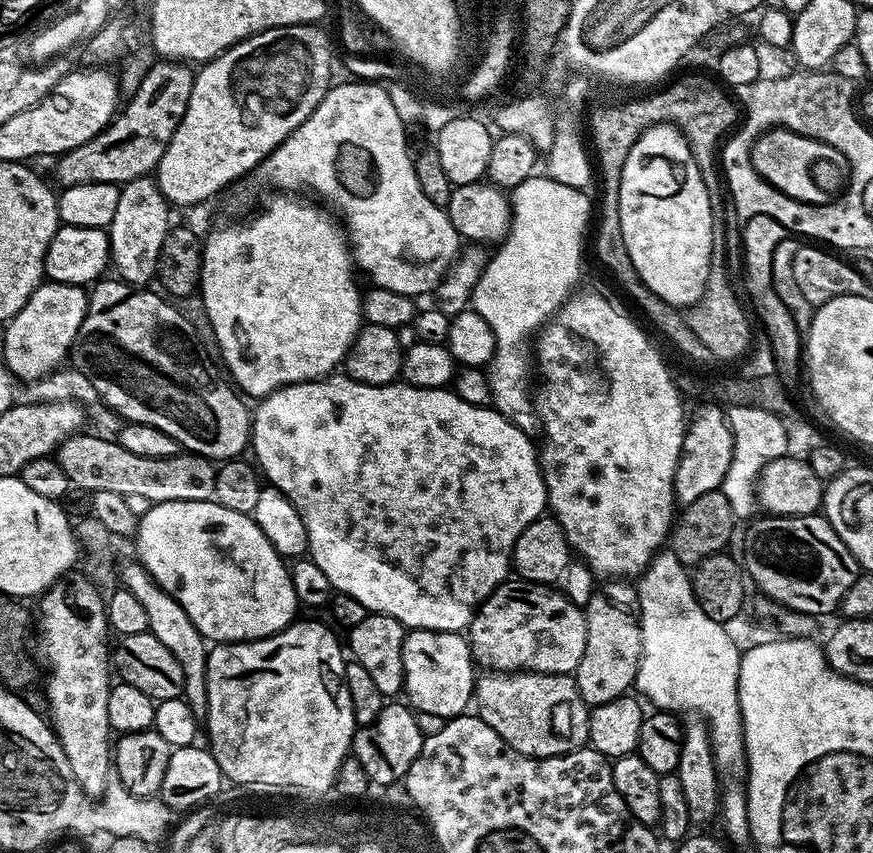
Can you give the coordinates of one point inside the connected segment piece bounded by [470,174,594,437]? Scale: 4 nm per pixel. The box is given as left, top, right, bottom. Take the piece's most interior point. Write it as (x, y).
(527, 283)

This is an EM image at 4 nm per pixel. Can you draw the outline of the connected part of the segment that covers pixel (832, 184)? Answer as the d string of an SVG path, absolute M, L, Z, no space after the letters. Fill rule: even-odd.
M769 128L760 133L752 144L752 165L770 186L807 204L827 204L830 198L845 191L850 179L844 153L830 146L827 140L815 140L791 128Z

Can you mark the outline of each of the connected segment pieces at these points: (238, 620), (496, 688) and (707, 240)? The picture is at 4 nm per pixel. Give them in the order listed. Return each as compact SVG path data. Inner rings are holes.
M215 499L202 502L162 502L153 504L139 524L134 535L136 556L144 569L179 602L182 610L190 614L205 641L243 642L261 640L281 632L297 619L298 601L292 585L289 565L266 542L266 534L258 530L256 521L249 514L238 514L238 510L226 510Z
M489 671L483 675L474 685L475 715L514 750L541 760L565 756L588 744L590 705L580 696L575 675Z
M651 124L634 142L620 179L620 225L635 275L653 295L687 310L704 297L712 265L712 203L688 138L675 124Z

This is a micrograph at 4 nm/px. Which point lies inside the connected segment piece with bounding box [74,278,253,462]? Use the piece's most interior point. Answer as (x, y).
(142, 355)

